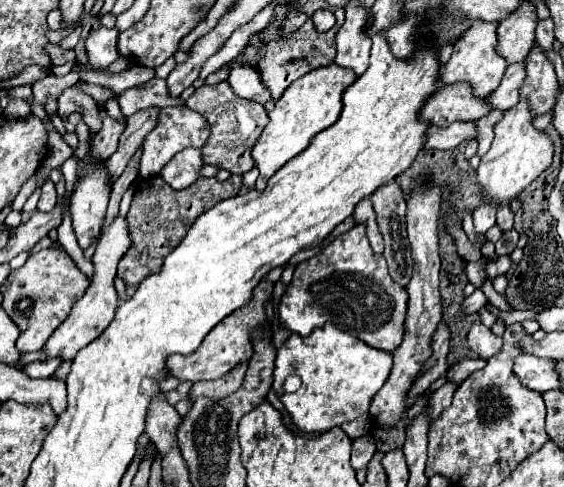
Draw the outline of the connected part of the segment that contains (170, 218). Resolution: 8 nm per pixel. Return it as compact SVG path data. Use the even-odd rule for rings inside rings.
M161 176L145 178L137 184L137 190L133 194L131 210L127 216L127 230L131 234L131 250L119 260L117 274L123 278L123 282L139 284L149 274L161 272L165 256L171 254L171 248L183 240L183 232L191 226L191 220L199 216L199 212L207 212L207 208L213 208L221 200L233 198L241 190L241 176L229 176L225 182L219 182L217 178L199 178L189 188L173 190Z

